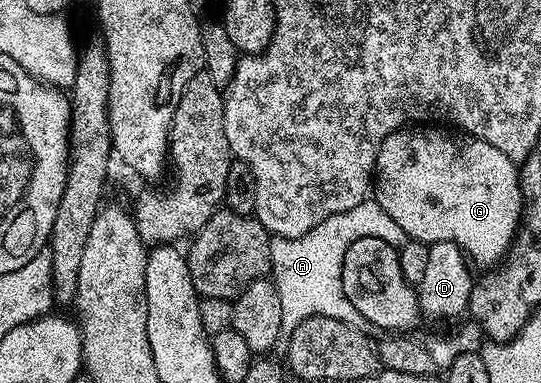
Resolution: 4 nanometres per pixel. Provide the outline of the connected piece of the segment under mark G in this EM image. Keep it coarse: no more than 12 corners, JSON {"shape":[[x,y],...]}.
{"shape":[[440,125],[384,138],[374,201],[484,269],[525,205],[517,163]]}

